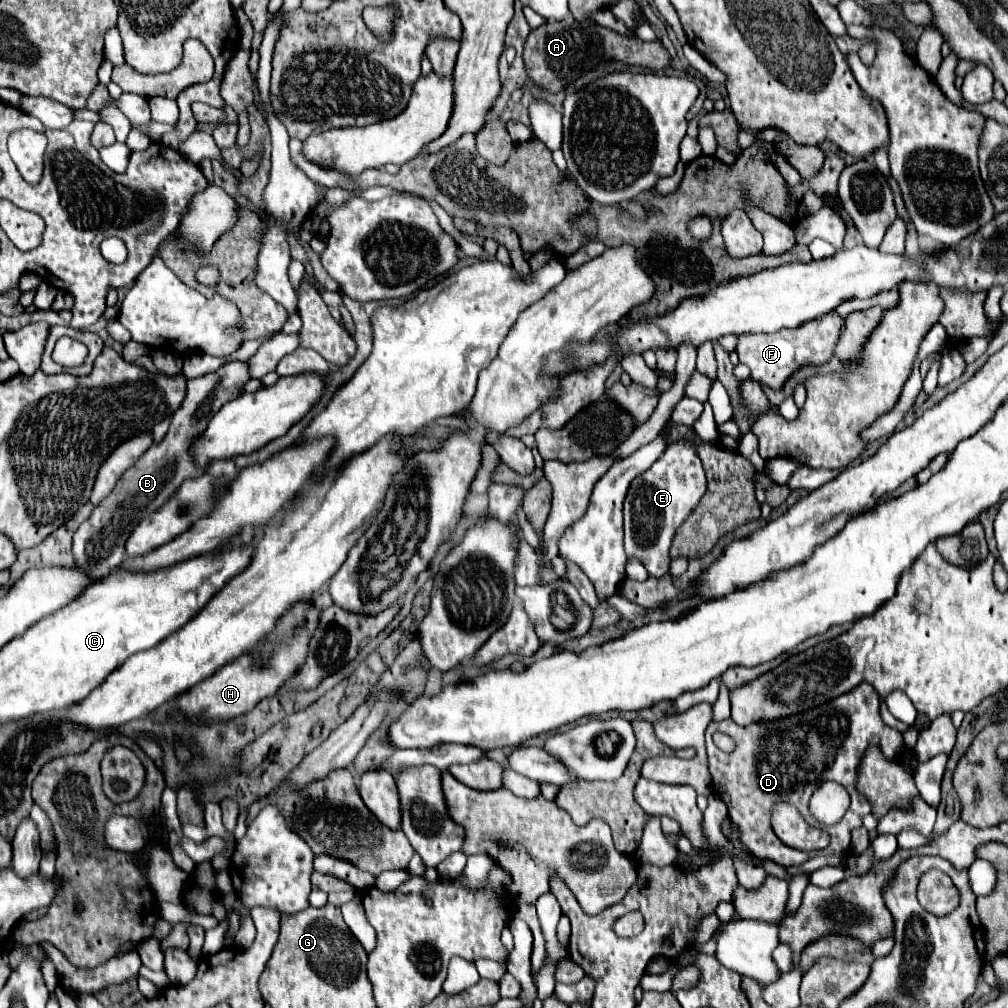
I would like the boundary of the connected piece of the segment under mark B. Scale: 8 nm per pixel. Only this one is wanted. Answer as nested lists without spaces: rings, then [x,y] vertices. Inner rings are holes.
[[[233,360],[223,364],[219,370],[189,378],[187,396],[181,408],[173,414],[169,432],[161,444],[153,444],[117,482],[115,490],[93,510],[91,518],[79,526],[73,536],[73,554],[75,564],[83,570],[87,568],[93,576],[101,578],[113,572],[125,560],[125,542],[133,528],[141,522],[143,514],[153,514],[161,508],[167,498],[177,490],[177,486],[187,478],[197,478],[205,474],[205,468],[197,468],[187,454],[191,440],[207,428],[211,416],[227,402],[237,398],[243,392],[243,386],[249,382],[249,360]]]

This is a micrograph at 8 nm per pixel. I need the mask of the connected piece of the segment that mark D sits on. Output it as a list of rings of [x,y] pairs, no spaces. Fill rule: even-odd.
[[[859,684],[855,690],[841,694],[813,710],[805,710],[801,714],[793,714],[789,718],[779,718],[773,722],[753,722],[749,726],[737,726],[731,718],[717,722],[711,722],[707,728],[707,758],[709,758],[709,772],[711,772],[711,780],[713,780],[713,790],[715,794],[727,804],[727,816],[731,826],[735,828],[735,832],[739,834],[739,842],[755,856],[759,858],[769,858],[773,862],[779,862],[781,866],[795,866],[795,864],[803,864],[809,860],[807,852],[799,852],[793,850],[789,846],[785,846],[775,832],[771,830],[771,810],[775,804],[785,802],[791,804],[795,808],[799,808],[799,814],[809,820],[811,814],[807,810],[807,802],[813,794],[813,790],[825,782],[825,780],[835,780],[837,784],[841,784],[843,788],[847,788],[847,792],[851,794],[851,806],[845,814],[845,818],[835,826],[835,828],[827,828],[829,832],[829,846],[823,850],[823,854],[831,854],[831,856],[839,856],[839,858],[847,858],[851,854],[849,842],[851,842],[851,830],[861,826],[863,816],[867,816],[871,812],[869,802],[865,800],[865,796],[861,796],[855,790],[855,770],[859,766],[859,760],[863,756],[863,750],[869,744],[877,744],[883,748],[885,756],[893,756],[901,750],[903,746],[903,736],[899,730],[889,728],[881,716],[879,716],[879,694],[873,690],[873,686],[869,684]],[[713,732],[723,732],[727,736],[731,736],[735,740],[735,750],[733,752],[723,752],[713,744]]]

